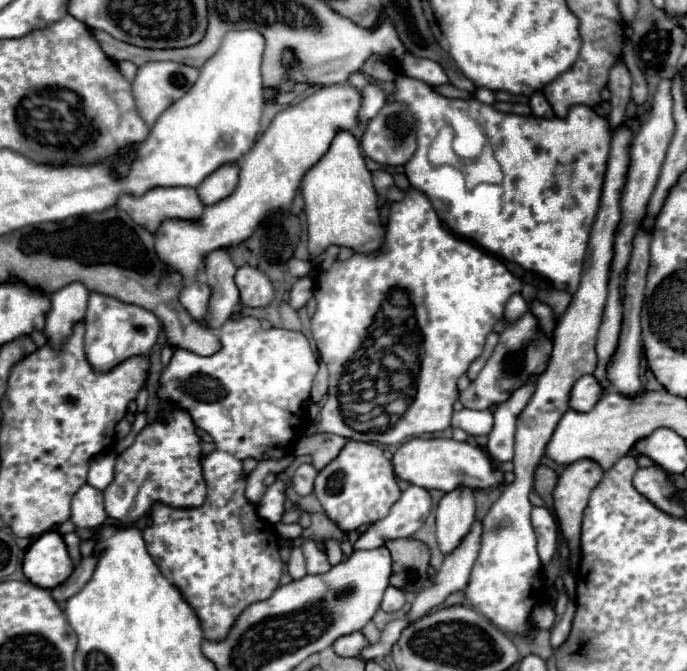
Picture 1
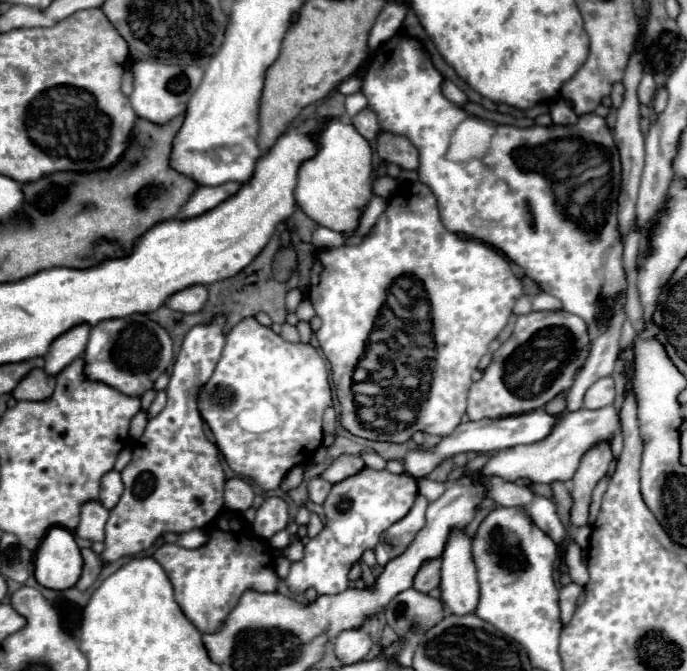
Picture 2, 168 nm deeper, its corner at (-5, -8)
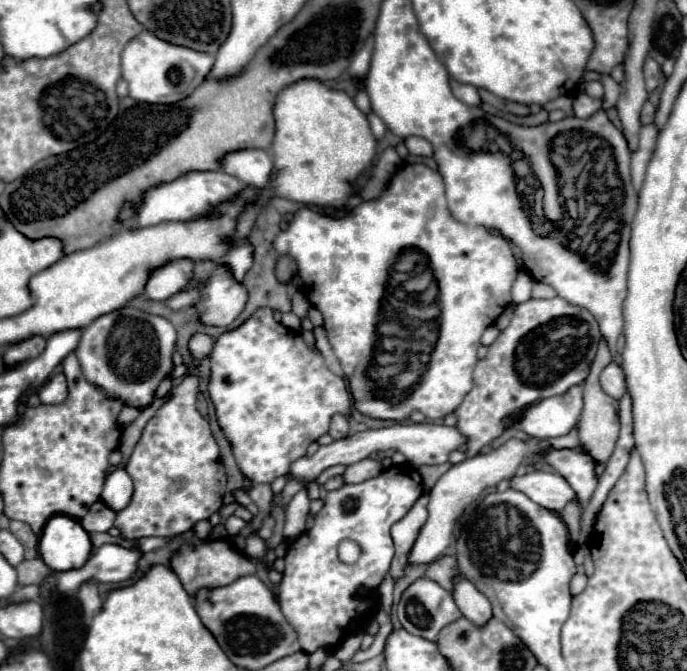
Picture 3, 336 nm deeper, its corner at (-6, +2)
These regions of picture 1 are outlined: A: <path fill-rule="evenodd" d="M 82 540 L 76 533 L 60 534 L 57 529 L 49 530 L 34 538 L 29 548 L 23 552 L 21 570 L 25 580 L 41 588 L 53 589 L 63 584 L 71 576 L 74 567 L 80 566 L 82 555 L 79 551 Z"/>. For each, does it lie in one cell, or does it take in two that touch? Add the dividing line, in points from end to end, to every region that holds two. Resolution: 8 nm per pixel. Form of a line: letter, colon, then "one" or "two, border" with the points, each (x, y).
A: two, border (63, 535), (63, 541), (74, 566)

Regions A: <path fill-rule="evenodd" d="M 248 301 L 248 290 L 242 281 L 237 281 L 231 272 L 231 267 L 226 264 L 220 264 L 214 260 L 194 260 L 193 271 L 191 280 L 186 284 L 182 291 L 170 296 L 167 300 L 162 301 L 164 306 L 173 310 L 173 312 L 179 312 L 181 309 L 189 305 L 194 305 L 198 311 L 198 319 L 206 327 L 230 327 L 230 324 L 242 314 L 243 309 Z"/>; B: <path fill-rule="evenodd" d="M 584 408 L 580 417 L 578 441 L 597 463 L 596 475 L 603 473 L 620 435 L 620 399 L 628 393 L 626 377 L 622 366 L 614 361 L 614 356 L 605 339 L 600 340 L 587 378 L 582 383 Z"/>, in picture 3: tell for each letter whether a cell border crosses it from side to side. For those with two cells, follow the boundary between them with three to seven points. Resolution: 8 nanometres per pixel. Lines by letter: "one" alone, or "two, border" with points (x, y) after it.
A: two, border (182, 291), (193, 286), (197, 288), (197, 296), (193, 303)
B: two, border (613, 361), (600, 372), (598, 382), (606, 393), (619, 401)

